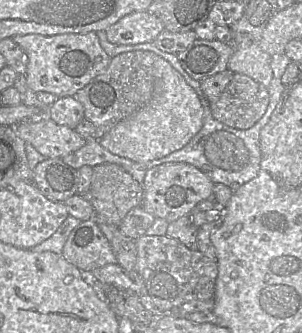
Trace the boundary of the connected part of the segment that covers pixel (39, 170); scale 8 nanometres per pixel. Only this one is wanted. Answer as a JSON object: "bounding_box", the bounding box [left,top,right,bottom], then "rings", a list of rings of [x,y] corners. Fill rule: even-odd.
{"bounding_box":[33,158,78,202],"rings":[[[46,158],[33,169],[33,184],[49,200],[64,202],[77,194],[78,171],[61,158]]]}

